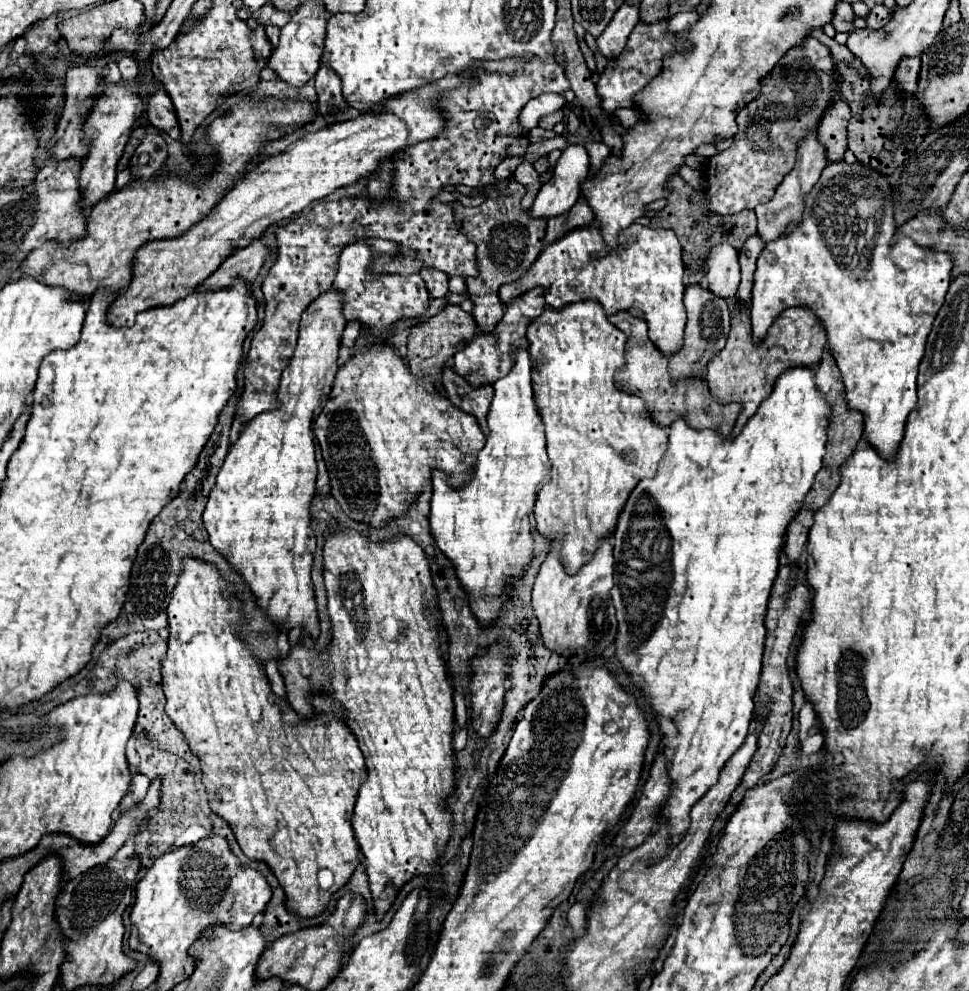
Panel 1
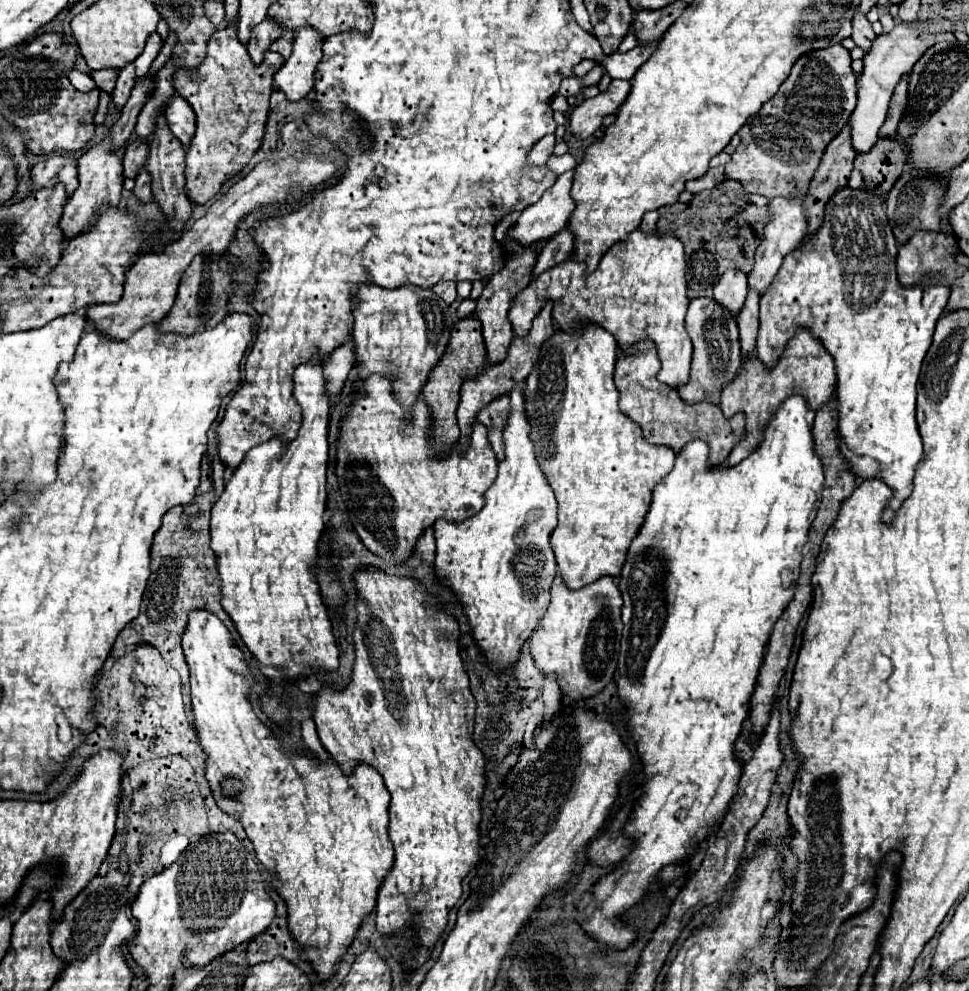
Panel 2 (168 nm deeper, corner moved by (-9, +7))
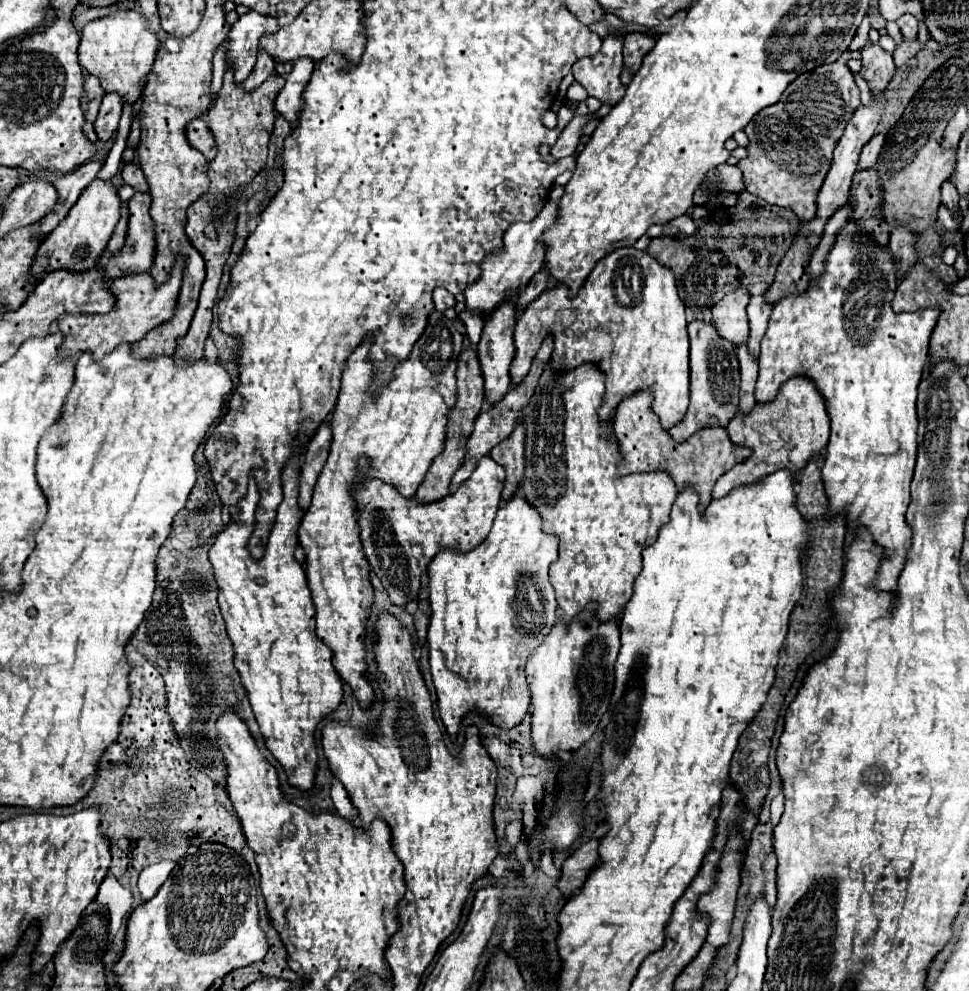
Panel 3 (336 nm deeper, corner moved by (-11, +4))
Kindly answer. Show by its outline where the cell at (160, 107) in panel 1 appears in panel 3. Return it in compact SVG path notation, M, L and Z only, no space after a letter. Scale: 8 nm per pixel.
M194 119L188 125L188 141L192 147L196 147L208 161L216 157L216 143L212 141L212 135L208 133L208 123L204 119Z

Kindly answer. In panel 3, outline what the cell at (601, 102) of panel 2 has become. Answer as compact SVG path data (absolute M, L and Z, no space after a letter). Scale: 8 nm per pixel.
M576 115L576 117L570 121L570 125L560 133L558 141L550 147L550 155L552 155L554 159L562 159L562 157L572 155L572 153L576 151L576 147L578 147L580 131L582 131L582 127L584 127L588 121L590 121L588 115L582 115L582 117Z

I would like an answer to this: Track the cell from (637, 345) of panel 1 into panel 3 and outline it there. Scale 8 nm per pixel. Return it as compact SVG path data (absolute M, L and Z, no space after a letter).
M636 393L628 399L624 399L616 409L614 419L614 437L618 441L618 449L622 453L622 459L618 461L618 477L632 475L632 473L646 473L646 471L666 471L672 481L676 483L678 491L684 489L684 485L692 485L700 497L700 507L706 509L710 503L710 489L722 477L732 465L738 465L740 461L746 461L752 451L748 447L734 445L726 433L726 429L702 429L696 435L692 435L686 443L676 443L660 427L660 421L650 409L652 393Z

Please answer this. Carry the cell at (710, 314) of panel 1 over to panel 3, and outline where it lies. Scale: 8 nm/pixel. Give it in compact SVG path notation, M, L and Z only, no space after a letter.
M692 321L688 325L690 335L690 405L684 419L670 429L674 441L686 441L700 429L720 425L726 427L738 411L738 385L740 369L736 349L730 341L722 339L714 325L704 321Z

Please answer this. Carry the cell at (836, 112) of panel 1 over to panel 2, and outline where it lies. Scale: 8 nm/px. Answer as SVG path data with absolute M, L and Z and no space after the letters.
M846 124L842 132L826 146L822 162L810 182L808 195L804 201L806 216L810 218L808 234L818 230L818 224L822 222L822 210L824 204L830 200L830 196L848 184L850 172L854 170L854 158L856 150L850 144L850 126Z

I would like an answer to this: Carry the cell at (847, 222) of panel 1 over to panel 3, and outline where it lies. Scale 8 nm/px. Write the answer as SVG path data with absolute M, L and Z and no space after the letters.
M854 221L844 225L840 237L830 249L830 255L826 257L824 267L824 275L816 287L808 287L802 295L788 295L774 305L768 331L762 339L762 353L758 361L760 373L754 395L756 403L768 403L778 395L782 383L792 377L808 377L814 381L832 423L832 435L824 461L828 501L832 501L832 509L848 509L848 531L852 535L856 529L864 527L872 533L872 541L882 545L884 561L880 561L876 589L896 593L896 581L900 577L900 569L904 567L908 545L912 545L912 529L908 529L904 515L910 503L910 481L918 447L916 391L928 363L928 341L940 311L892 311L890 301L896 291L896 267L890 251L876 247L868 237L860 237Z

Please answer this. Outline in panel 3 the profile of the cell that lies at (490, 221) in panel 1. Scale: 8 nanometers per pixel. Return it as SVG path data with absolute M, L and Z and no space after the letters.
M508 301L504 305L500 305L484 323L484 331L482 331L482 339L478 345L478 357L480 357L480 369L482 369L482 377L484 377L484 393L486 393L486 403L492 405L492 401L500 401L500 397L504 397L504 393L510 389L510 363L514 359L514 325L516 325L516 309L514 303Z

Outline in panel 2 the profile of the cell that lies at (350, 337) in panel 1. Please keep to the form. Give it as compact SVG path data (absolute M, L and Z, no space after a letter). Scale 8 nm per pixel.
M348 338L348 342L338 346L330 354L330 362L326 364L326 370L324 370L324 376L328 380L326 390L330 396L330 404L336 402L336 396L340 394L352 366L354 366L354 342L352 342L352 338Z

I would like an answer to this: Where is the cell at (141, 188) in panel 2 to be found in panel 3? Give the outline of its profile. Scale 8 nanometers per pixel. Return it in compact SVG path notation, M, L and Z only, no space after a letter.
M136 193L128 201L128 231L124 247L104 265L108 281L126 277L126 273L148 273L152 267L152 253L156 251L156 233L150 217L150 195Z

